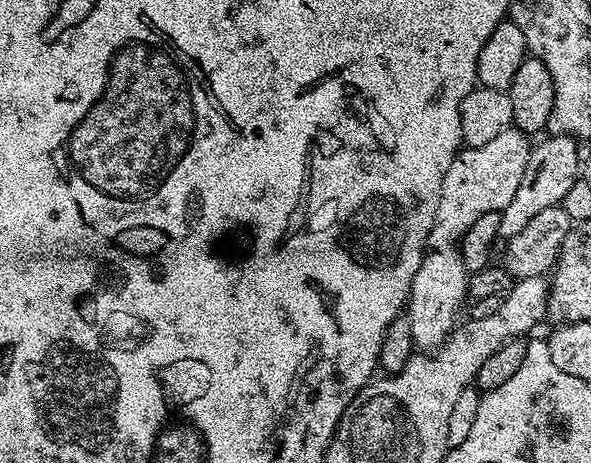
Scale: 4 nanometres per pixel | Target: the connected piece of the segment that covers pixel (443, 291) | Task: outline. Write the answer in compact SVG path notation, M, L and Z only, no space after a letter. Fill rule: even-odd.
M512 127L503 130L503 134L498 134L492 142L487 142L484 146L462 147L451 162L451 166L447 166L447 174L443 174L443 186L439 194L439 206L435 210L435 220L425 243L425 253L419 262L419 270L415 270L415 278L409 287L407 315L411 322L413 343L418 349L436 350L440 348L449 339L453 329L457 327L459 323L457 315L463 312L467 304L471 275L465 269L461 253L463 234L467 234L467 230L471 230L471 226L478 218L483 218L483 214L504 212L507 202L511 202L515 189L523 179L523 170L527 167L530 147L530 137L518 128Z

